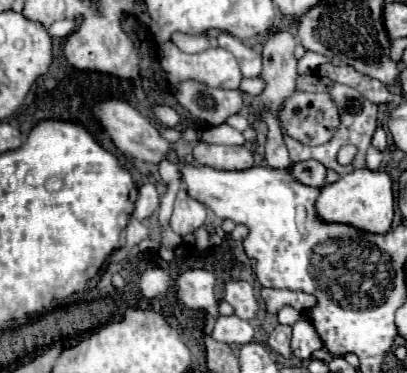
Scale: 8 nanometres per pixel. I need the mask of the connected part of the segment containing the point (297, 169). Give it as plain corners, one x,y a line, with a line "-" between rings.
314,159
310,161
302,161
302,163
296,163
292,167
292,175
306,183
306,185
314,185
314,187
322,187
326,185
326,167

